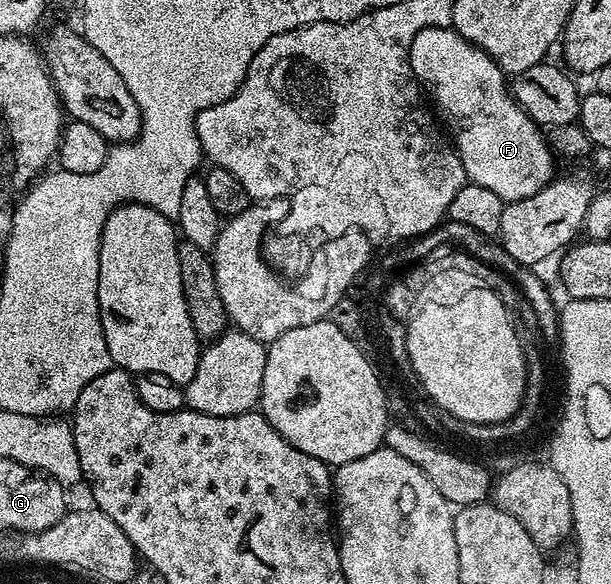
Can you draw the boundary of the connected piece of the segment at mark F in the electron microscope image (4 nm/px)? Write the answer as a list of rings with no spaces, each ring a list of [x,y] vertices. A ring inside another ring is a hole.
[[[453,26],[429,27],[420,29],[420,33],[412,37],[410,68],[432,107],[434,102],[433,110],[441,126],[448,132],[469,182],[484,185],[484,189],[496,193],[496,197],[500,197],[506,203],[515,203],[524,197],[532,197],[532,193],[544,189],[552,182],[556,175],[554,172],[556,155],[551,150],[547,136],[543,128],[534,123],[532,117],[524,113],[524,109],[520,109],[520,105],[510,93],[506,72],[499,69],[496,61],[488,57],[488,53],[460,37],[460,33],[456,33]]]

